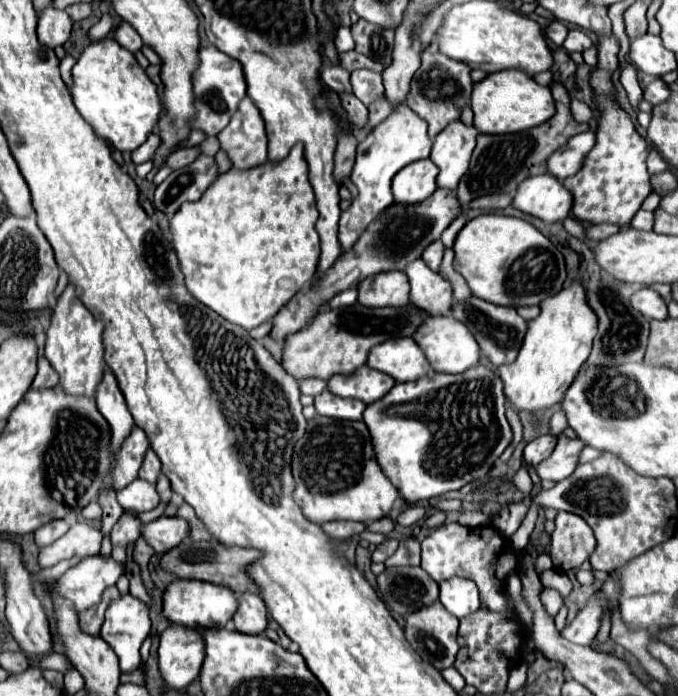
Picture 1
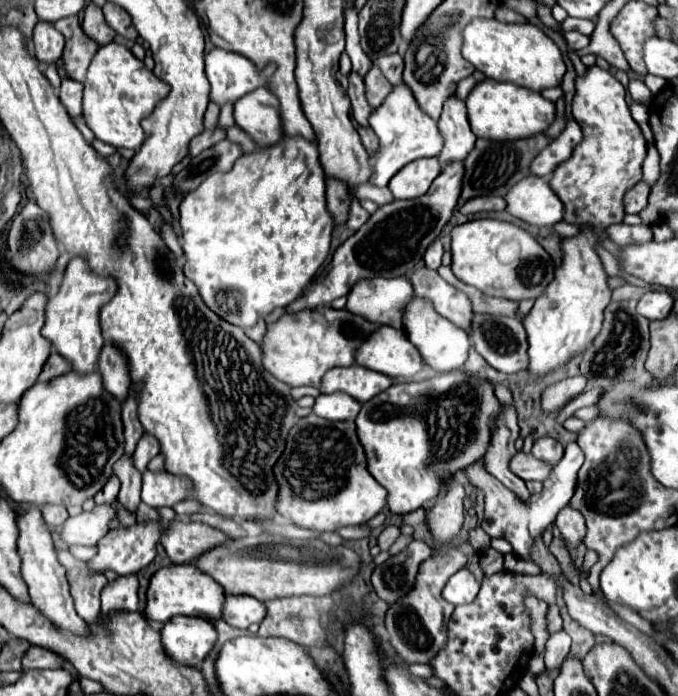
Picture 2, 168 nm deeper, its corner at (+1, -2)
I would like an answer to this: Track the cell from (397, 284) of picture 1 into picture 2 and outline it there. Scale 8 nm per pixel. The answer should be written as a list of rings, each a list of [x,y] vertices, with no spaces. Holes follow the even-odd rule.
[[[406,277],[362,279],[352,287],[346,309],[374,323],[402,329],[402,315],[412,299],[414,293]]]

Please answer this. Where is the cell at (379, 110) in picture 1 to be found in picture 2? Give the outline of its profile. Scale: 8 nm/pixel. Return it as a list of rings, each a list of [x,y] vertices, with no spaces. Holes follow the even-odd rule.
[[[376,67],[370,69],[370,73],[364,79],[364,85],[366,85],[366,99],[368,99],[372,109],[380,107],[382,101],[392,91],[392,83],[386,83],[386,79],[382,77],[382,73]]]

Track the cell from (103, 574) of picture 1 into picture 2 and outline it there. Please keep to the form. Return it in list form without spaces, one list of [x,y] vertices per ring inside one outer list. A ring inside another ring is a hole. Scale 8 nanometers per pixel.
[[[146,523],[146,525],[134,525],[128,529],[116,529],[110,531],[102,541],[98,541],[98,553],[86,563],[88,571],[92,575],[100,575],[106,571],[114,571],[118,575],[132,575],[144,569],[154,557],[156,557],[156,543],[162,535],[162,527],[156,523]]]

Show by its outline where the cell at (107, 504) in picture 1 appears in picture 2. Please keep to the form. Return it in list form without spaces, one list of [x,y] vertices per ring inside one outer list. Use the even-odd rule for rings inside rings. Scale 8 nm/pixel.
[[[112,475],[108,479],[108,483],[94,495],[94,501],[96,503],[112,503],[112,501],[116,501],[116,495],[119,493],[120,485],[120,481]]]

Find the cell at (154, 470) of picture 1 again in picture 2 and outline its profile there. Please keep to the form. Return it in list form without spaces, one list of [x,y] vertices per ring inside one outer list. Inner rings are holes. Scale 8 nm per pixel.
[[[142,435],[142,439],[138,441],[138,447],[132,455],[132,461],[134,461],[134,467],[144,473],[146,471],[146,465],[152,457],[158,455],[158,441],[156,439],[150,439],[150,435]]]

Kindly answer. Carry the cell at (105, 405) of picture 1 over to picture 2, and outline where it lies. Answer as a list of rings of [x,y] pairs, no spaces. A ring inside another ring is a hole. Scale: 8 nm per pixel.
[[[104,345],[102,353],[100,353],[100,361],[98,361],[98,371],[102,375],[104,389],[116,401],[122,403],[128,397],[130,379],[126,379],[126,363],[122,363],[122,355],[118,355],[118,351],[114,351],[114,347]]]

